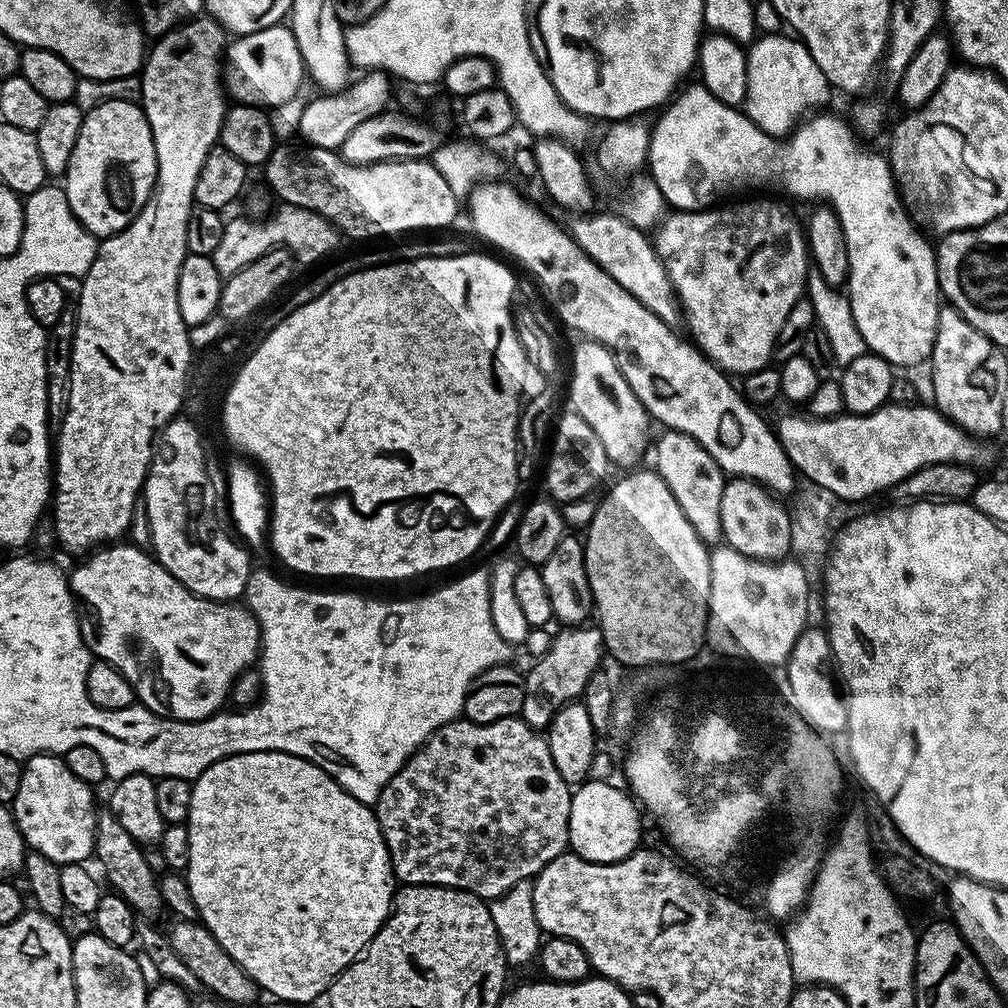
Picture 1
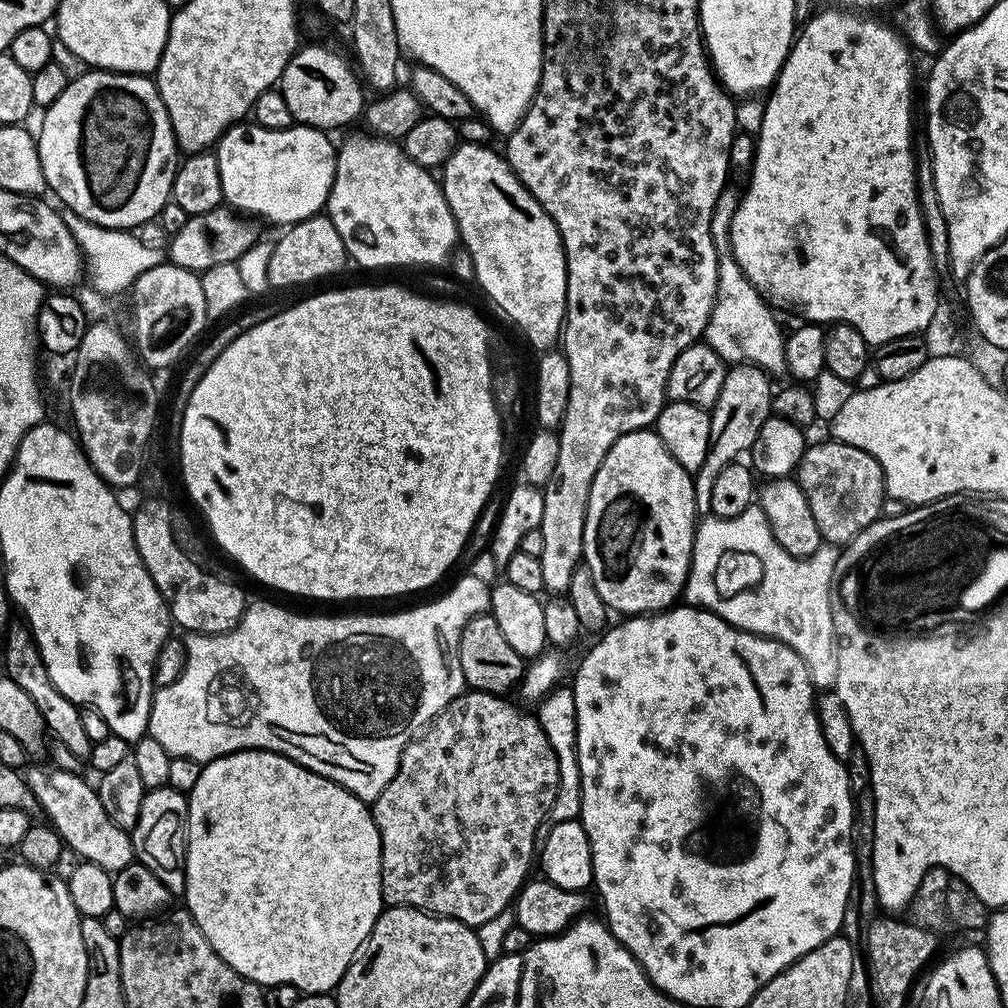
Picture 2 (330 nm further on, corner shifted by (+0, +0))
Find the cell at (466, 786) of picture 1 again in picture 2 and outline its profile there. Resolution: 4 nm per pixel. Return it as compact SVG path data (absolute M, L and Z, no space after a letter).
M465 690L453 698L440 711L440 715L404 747L404 753L394 778L390 778L390 782L384 787L380 797L371 805L372 816L376 819L380 835L382 894L385 905L419 908L438 916L450 916L464 924L479 926L489 922L515 901L520 889L529 879L528 867L531 864L533 867L534 864L534 853L538 848L536 831L539 824L548 817L560 785L558 758L554 754L554 746L550 746L550 742L546 738L546 730L542 730L539 719L535 715L527 716L519 708L521 705L516 704L511 704L504 696Z

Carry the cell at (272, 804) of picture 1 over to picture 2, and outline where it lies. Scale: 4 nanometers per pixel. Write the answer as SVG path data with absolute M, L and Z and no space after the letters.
M245 750L243 752L231 752L229 756L220 756L216 760L209 760L200 769L200 777L192 792L187 793L188 797L188 826L186 829L186 847L184 850L184 891L182 899L186 903L186 911L192 915L194 922L206 934L206 942L210 942L212 949L219 954L222 962L226 962L236 971L239 976L245 976L248 980L253 980L261 986L275 986L278 984L289 984L295 988L301 988L303 992L326 992L331 993L341 978L346 974L346 970L352 965L358 953L368 942L368 936L372 932L374 922L380 917L386 905L382 894L382 850L380 849L380 835L376 819L372 816L372 809L365 801L360 800L350 790L346 790L342 785L335 784L330 778L322 774L314 774L309 768L304 768L298 762L294 762L285 756L279 756L276 752L265 752L263 750Z

